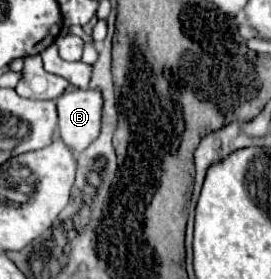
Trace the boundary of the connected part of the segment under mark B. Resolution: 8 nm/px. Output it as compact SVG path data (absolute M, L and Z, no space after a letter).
M69 87L57 99L59 137L73 149L83 151L101 133L103 95L99 89Z

